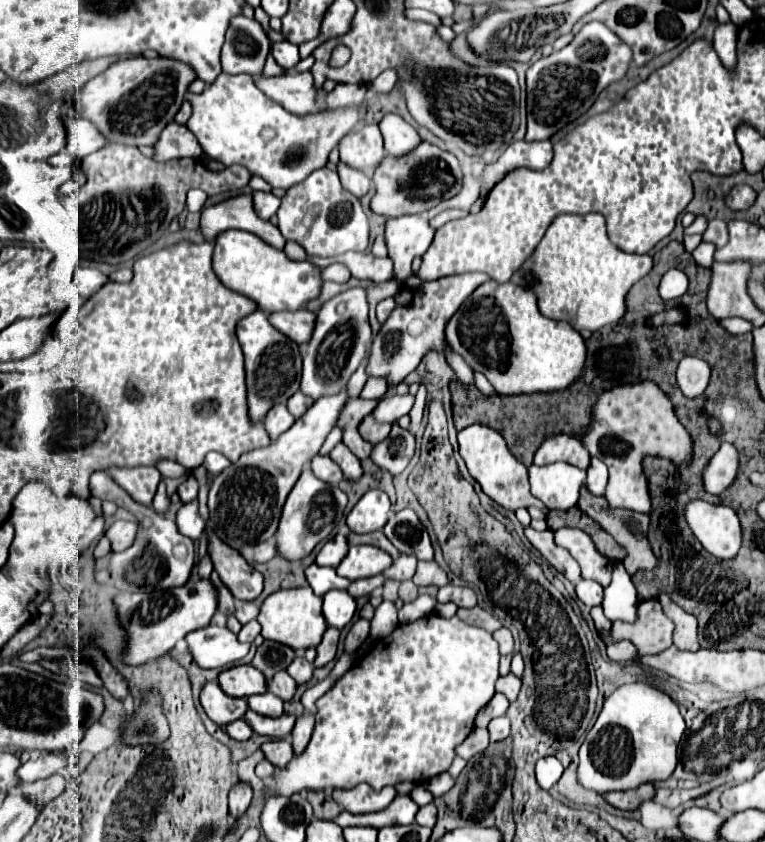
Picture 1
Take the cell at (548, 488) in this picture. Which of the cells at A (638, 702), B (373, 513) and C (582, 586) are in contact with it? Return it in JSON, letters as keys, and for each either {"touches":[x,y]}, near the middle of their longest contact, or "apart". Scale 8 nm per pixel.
{"A":"apart","B":"apart","C":"apart"}

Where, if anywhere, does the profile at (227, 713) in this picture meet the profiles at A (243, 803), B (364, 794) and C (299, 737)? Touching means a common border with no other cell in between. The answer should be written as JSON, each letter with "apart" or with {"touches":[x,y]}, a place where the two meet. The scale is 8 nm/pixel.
{"A":"apart","B":"apart","C":"apart"}

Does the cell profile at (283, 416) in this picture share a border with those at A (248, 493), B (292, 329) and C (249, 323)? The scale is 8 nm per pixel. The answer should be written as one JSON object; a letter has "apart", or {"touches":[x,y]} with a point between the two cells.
{"A":{"touches":[284,431]},"B":"apart","C":{"touches":[272,406]}}

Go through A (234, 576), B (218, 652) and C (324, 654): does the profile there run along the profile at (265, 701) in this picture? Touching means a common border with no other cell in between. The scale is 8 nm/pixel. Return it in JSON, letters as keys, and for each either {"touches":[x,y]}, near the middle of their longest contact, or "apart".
{"A":"apart","B":"apart","C":"apart"}

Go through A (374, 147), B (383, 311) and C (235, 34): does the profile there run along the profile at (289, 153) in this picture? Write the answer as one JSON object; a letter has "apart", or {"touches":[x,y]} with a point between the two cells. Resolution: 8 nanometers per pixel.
{"A":{"touches":[346,134]},"B":"apart","C":{"touches":[240,73]}}

